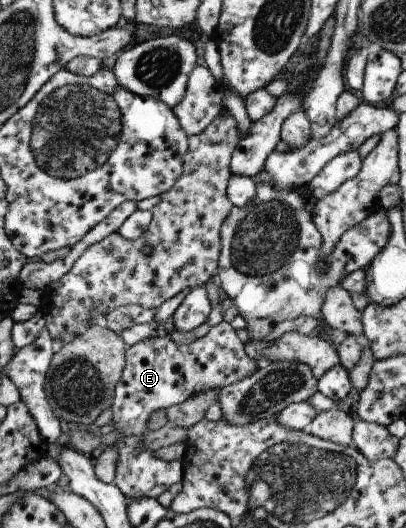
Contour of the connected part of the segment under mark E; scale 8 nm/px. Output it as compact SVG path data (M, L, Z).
M220 323L210 333L194 343L180 345L171 335L144 339L128 347L127 367L123 380L116 387L115 403L112 405L114 431L120 434L115 443L120 451L115 485L131 499L150 497L158 500L172 485L184 479L182 462L168 462L156 457L156 451L147 448L144 437L148 433L150 415L160 409L170 409L184 403L195 395L216 389L220 391L240 379L252 375L260 364L247 356L245 343L236 337L231 323Z

